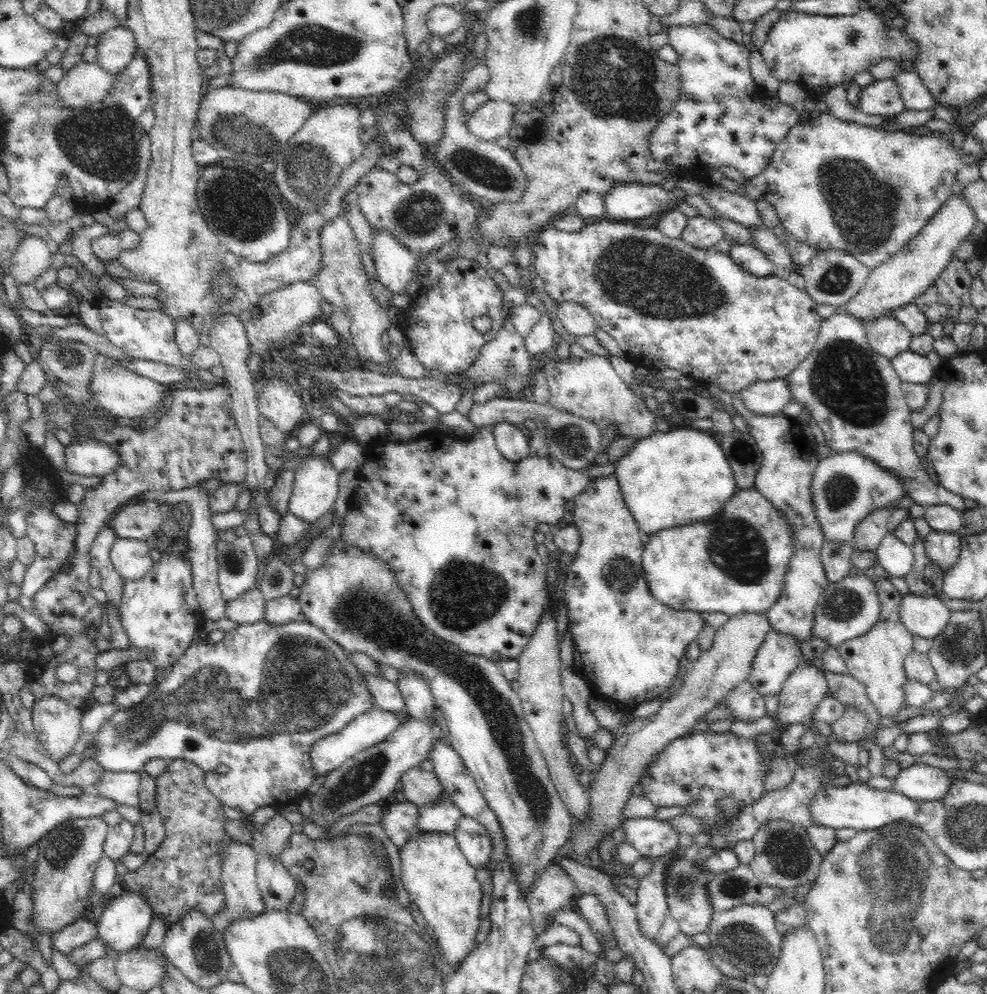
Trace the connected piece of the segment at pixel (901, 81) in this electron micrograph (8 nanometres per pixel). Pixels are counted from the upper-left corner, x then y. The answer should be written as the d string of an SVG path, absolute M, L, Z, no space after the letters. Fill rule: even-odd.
M903 63L900 66L900 72L894 74L892 79L898 85L907 110L928 110L937 107L932 95L928 93L928 89L924 88L920 77L909 67L908 63Z

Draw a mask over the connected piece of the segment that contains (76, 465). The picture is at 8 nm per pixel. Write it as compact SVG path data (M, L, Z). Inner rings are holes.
M94 440L83 443L72 442L65 448L64 453L66 459L60 470L80 476L106 476L120 462L119 454L111 446Z

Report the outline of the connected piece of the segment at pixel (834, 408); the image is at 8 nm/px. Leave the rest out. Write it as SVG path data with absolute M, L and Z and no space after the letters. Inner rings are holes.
M840 309L830 318L824 319L812 352L787 378L793 400L800 402L804 409L811 412L813 420L824 432L824 442L833 452L856 451L876 461L894 476L901 476L901 480L905 482L907 496L923 507L948 505L960 514L966 512L964 497L953 495L952 492L940 486L940 483L932 482L924 465L920 463L919 457L913 450L914 427L911 423L911 410L901 388L902 382L894 371L890 359L877 354L868 345L862 321Z

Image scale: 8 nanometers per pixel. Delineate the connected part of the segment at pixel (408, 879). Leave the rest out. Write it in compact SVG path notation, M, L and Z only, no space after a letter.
M415 830L410 834L402 849L401 883L409 898L434 931L434 944L443 957L446 966L460 965L465 956L474 950L476 935L481 923L480 906L482 889L475 878L475 869L470 866L457 846L454 835L442 832Z

